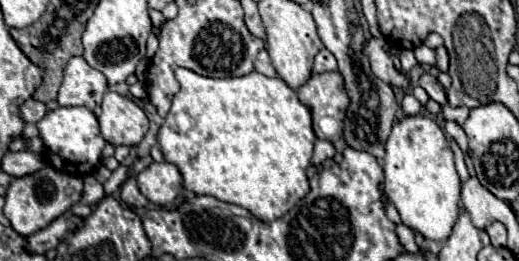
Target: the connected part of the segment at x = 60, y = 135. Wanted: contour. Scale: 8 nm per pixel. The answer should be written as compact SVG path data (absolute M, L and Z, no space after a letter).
M57 107L37 123L37 129L41 141L45 143L45 157L51 167L71 175L93 173L101 161L101 151L107 145L99 131L97 117L87 107Z

